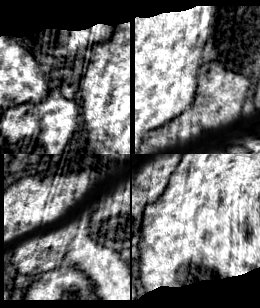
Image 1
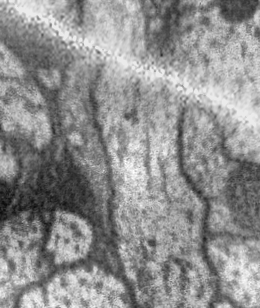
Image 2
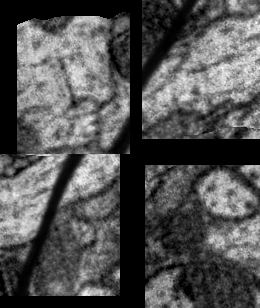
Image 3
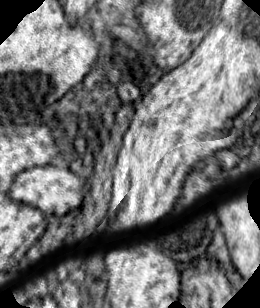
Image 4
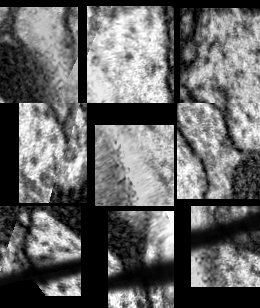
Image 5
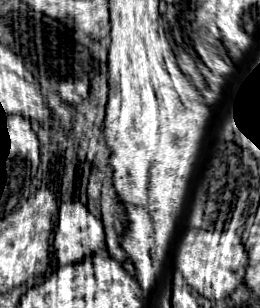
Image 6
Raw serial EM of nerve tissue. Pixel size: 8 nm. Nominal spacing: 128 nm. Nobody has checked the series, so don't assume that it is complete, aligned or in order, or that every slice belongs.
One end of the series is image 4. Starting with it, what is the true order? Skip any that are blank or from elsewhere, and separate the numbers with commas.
4, 3, 6, 2, 5, 1

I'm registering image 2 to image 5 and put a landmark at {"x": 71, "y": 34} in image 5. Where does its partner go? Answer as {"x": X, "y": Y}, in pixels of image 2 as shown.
{"x": 89, "y": 4}

